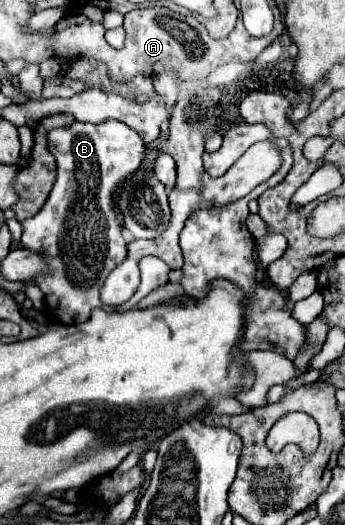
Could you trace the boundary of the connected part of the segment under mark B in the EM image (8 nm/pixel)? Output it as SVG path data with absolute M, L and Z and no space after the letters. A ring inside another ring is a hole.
M106 122L106 124L72 124L66 128L56 128L48 134L50 152L58 164L56 184L42 206L42 210L22 222L22 246L34 252L40 252L50 264L50 272L46 276L38 276L36 284L46 294L46 310L62 324L78 324L90 318L94 308L102 308L106 312L116 312L116 306L106 306L100 300L100 286L112 268L126 258L126 242L122 238L122 222L118 218L114 206L116 188L140 168L144 142L122 122Z

